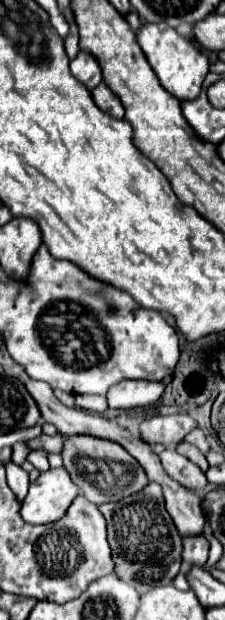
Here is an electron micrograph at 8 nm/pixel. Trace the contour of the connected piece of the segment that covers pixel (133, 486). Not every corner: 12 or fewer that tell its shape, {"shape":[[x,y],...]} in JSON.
{"shape":[[63,436],[63,466],[93,502],[121,500],[147,476],[117,442]]}

